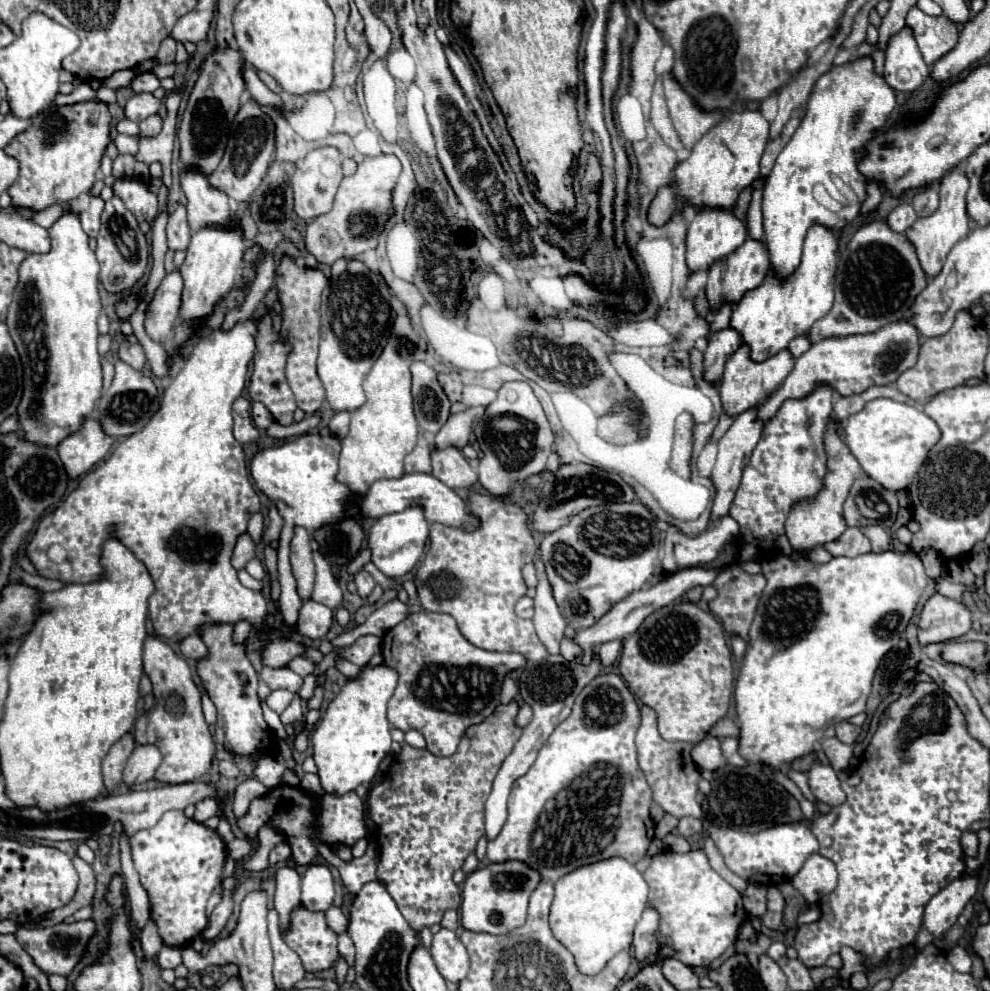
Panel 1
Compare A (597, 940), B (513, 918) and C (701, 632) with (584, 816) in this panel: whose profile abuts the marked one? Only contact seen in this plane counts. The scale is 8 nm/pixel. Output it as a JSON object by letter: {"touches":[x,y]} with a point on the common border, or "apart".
{"A":{"touches":[592,863]},"B":{"touches":[521,862]},"C":{"touches":[628,686]}}

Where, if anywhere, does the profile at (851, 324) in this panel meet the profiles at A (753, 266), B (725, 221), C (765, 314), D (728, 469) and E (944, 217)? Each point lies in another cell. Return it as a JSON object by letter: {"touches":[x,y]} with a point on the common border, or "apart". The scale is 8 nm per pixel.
{"A":"apart","B":"apart","C":{"touches":[833,295]},"D":"apart","E":{"touches":[917,255]}}

